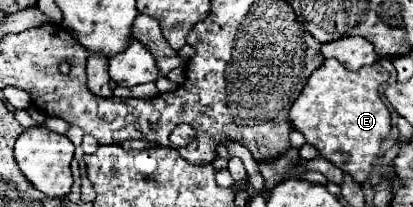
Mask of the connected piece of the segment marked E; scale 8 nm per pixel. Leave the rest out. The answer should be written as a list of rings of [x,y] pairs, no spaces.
[[[329,58],[307,78],[307,84],[289,110],[291,126],[305,136],[307,144],[317,148],[325,160],[337,164],[357,184],[367,180],[381,140],[391,130],[389,110],[379,96],[379,86],[387,78],[389,74],[377,62],[349,72],[337,60]]]

